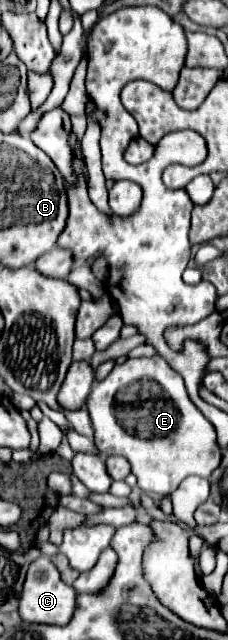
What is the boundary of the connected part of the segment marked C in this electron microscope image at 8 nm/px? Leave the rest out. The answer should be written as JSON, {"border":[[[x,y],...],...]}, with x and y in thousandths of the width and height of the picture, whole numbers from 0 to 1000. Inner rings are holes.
{"border":[[[206,869],[162,872],[127,891],[118,903],[101,909],[101,922],[83,931],[83,959],[101,972],[162,972],[162,975],[294,975],[320,963],[329,950],[329,922],[268,909],[250,888],[224,881]]]}

